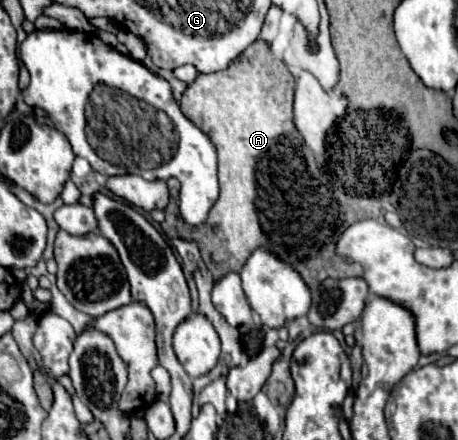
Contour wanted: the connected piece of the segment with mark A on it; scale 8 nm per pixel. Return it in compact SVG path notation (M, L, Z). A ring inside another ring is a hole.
M258 39L248 49L244 49L226 69L198 75L182 95L182 113L216 145L220 197L202 225L176 229L176 179L170 179L170 203L164 209L166 219L162 227L168 237L174 237L176 233L180 239L198 243L202 259L214 279L220 279L220 275L226 275L228 271L240 271L250 253L260 245L288 259L288 263L300 271L310 289L316 289L326 277L362 275L362 267L358 263L336 253L336 243L352 223L370 217L370 197L350 197L348 193L338 195L340 187L336 187L332 181L320 181L322 171L312 157L306 157L302 135L294 125L294 89L296 79L284 61L272 53L266 41Z

